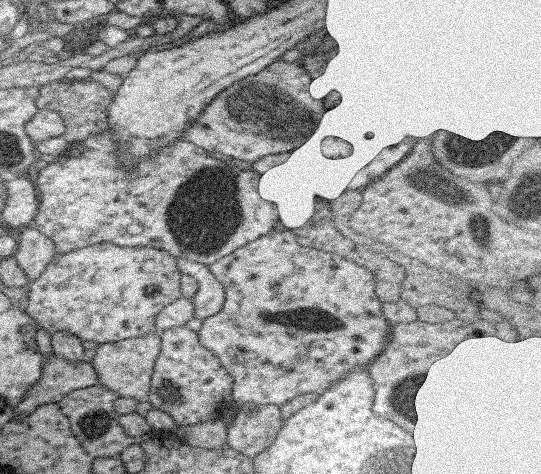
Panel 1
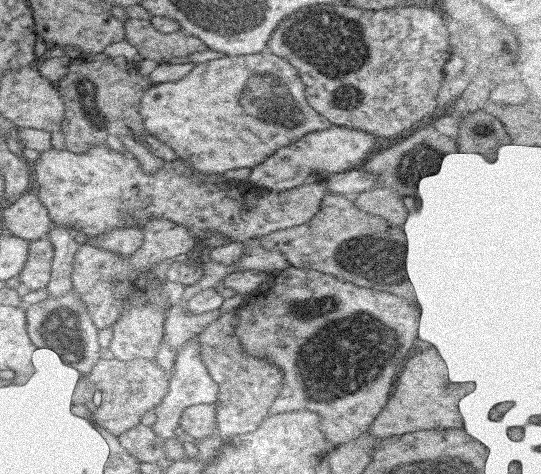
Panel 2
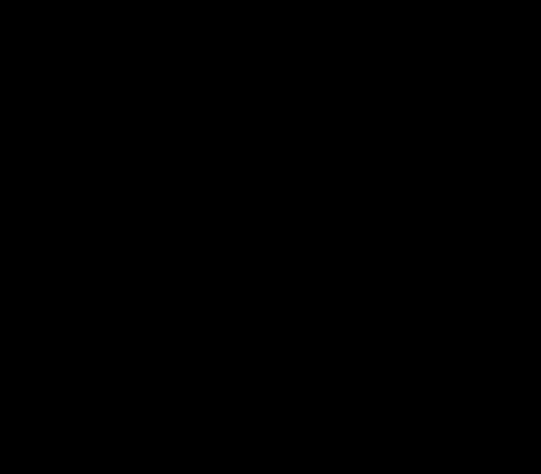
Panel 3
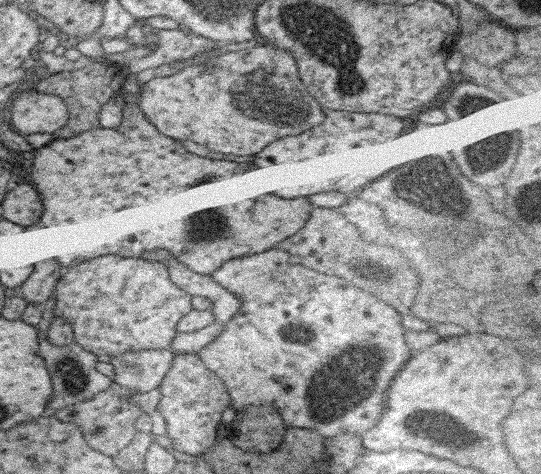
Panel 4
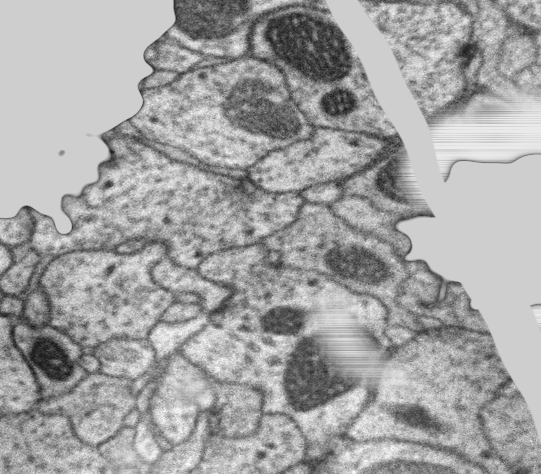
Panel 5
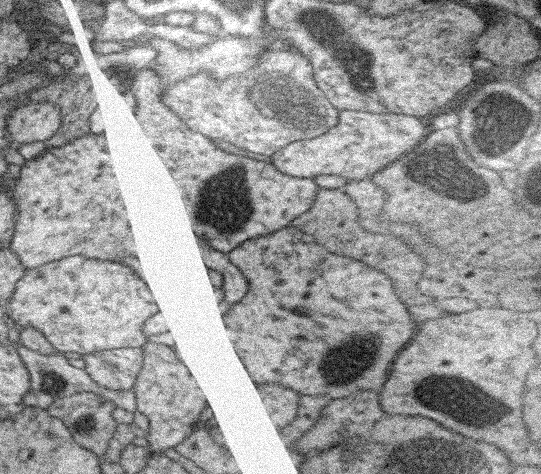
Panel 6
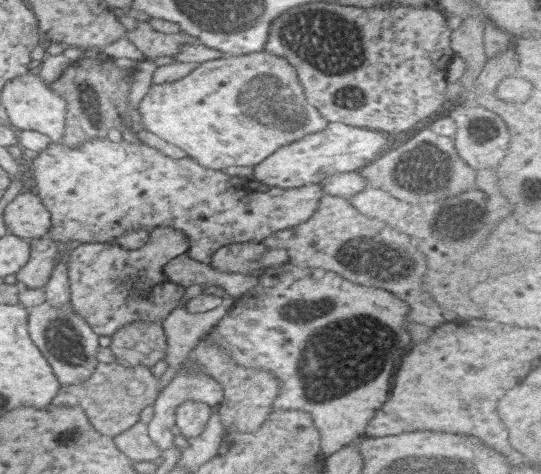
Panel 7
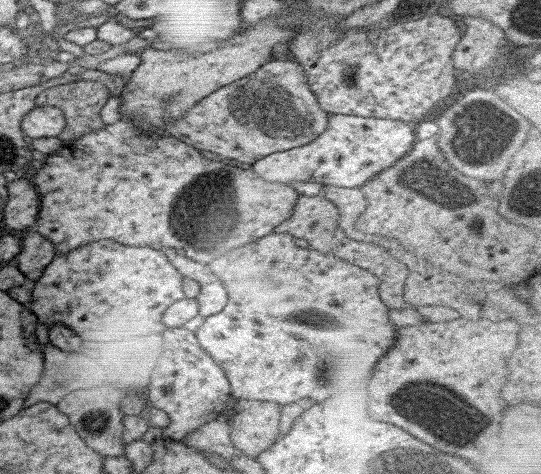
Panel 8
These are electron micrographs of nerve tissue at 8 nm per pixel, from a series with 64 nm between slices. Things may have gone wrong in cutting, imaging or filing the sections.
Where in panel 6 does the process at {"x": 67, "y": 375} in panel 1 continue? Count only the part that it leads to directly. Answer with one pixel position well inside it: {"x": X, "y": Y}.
{"x": 52, "y": 376}

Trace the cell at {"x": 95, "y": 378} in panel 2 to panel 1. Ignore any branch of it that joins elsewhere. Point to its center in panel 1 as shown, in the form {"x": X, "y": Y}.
{"x": 90, "y": 410}

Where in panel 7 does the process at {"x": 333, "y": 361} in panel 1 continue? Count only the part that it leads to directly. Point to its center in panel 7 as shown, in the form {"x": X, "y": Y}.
{"x": 333, "y": 346}

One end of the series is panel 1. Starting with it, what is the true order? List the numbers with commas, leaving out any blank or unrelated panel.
1, 8, 6, 4, 5, 7, 2

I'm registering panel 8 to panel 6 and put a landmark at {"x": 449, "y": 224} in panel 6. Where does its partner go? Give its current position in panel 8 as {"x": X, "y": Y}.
{"x": 435, "y": 231}

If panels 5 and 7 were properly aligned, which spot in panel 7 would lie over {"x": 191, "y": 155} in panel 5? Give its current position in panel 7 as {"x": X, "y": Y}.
{"x": 196, "y": 152}

